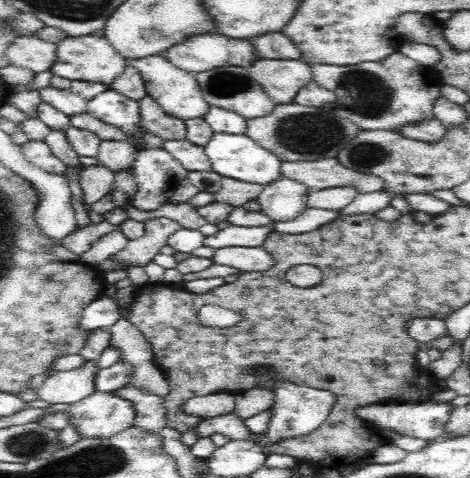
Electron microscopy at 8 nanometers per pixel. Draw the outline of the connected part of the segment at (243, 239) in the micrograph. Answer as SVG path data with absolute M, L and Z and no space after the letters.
M230 225L212 236L205 237L204 246L219 249L227 246L263 246L266 237L274 232L273 226L236 226Z

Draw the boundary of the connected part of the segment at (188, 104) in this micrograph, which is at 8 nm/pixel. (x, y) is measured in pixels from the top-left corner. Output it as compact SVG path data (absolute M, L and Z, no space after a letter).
M160 54L145 57L127 60L127 66L132 66L140 71L142 80L146 85L147 94L154 98L166 113L186 120L187 118L203 117L208 112L210 104L203 97L196 73L178 69Z

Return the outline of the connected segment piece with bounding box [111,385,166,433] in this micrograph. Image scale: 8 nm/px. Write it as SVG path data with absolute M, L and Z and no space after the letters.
M126 386L112 391L112 394L132 402L136 418L133 425L144 429L146 432L159 433L166 427L166 405L164 398L155 394L144 392L135 386Z

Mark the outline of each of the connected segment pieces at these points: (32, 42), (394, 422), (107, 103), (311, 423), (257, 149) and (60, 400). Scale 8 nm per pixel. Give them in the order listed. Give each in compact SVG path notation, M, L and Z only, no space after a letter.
M19 35L7 46L5 57L13 66L33 71L48 72L54 63L57 45L34 36Z
M427 401L424 403L403 403L403 402L384 402L359 407L356 415L370 424L393 430L404 436L413 436L424 440L434 440L446 430L448 420L452 415L453 408L451 402Z
M109 88L87 102L87 112L124 131L130 137L128 143L138 148L138 152L140 147L148 148L139 131L145 126L141 123L138 101Z
M274 380L276 398L272 404L272 414L268 423L268 430L265 432L266 447L271 447L283 438L294 438L314 432L328 418L334 404L336 395L328 390L318 390L311 386L300 386L287 380Z
M214 133L211 139L203 146L214 172L223 177L230 177L239 181L256 184L270 184L281 176L281 162L274 153L262 148L256 141L252 140L246 133L226 134Z
M86 360L84 366L76 368L76 370L56 371L48 375L41 384L34 385L34 391L38 394L38 399L50 403L51 406L55 404L75 404L82 401L88 396L92 396L96 392L94 377L100 370L96 367L98 360Z

